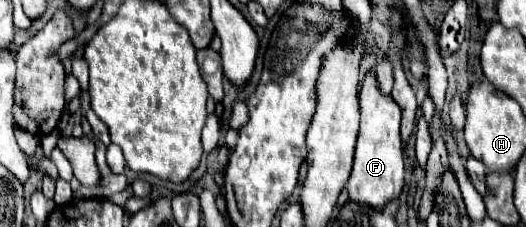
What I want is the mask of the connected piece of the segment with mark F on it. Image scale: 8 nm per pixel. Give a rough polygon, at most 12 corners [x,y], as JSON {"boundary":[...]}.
{"boundary":[[360,89],[350,201],[384,209],[404,187],[400,107]]}

